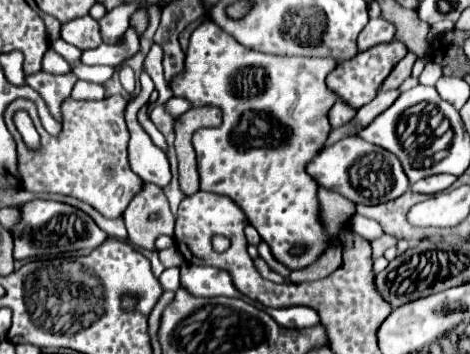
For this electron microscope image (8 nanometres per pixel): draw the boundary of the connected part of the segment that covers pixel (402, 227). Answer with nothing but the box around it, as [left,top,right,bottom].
[357,191,427,243]

